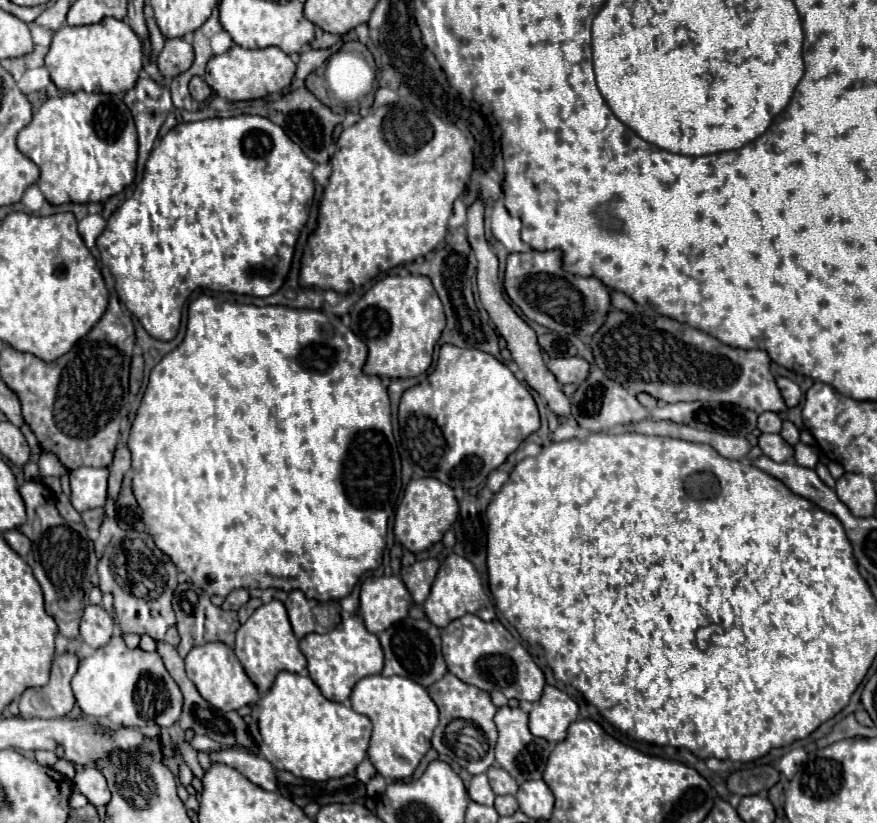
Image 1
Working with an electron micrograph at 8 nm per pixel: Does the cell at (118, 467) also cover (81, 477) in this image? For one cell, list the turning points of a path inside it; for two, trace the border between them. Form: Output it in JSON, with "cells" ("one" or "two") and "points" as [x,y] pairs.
{"cells":"two","points":[[108,467],[108,496]]}

